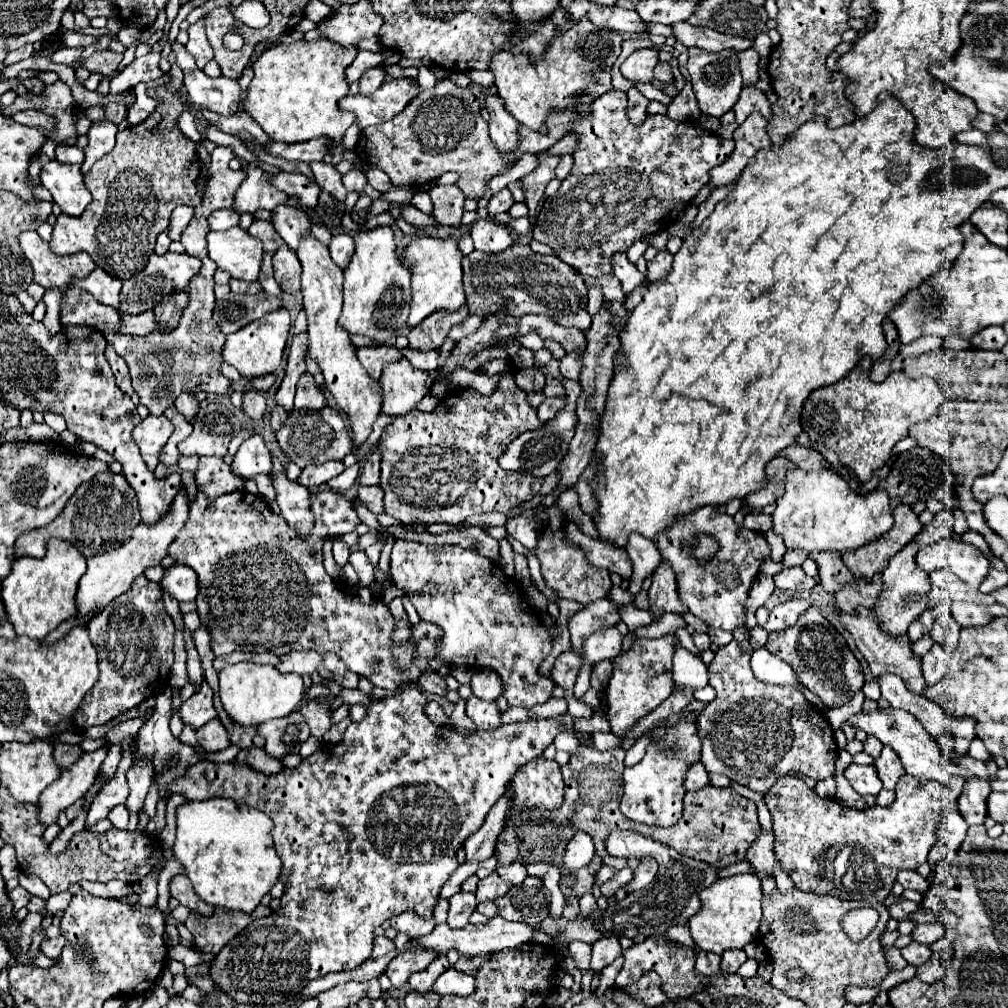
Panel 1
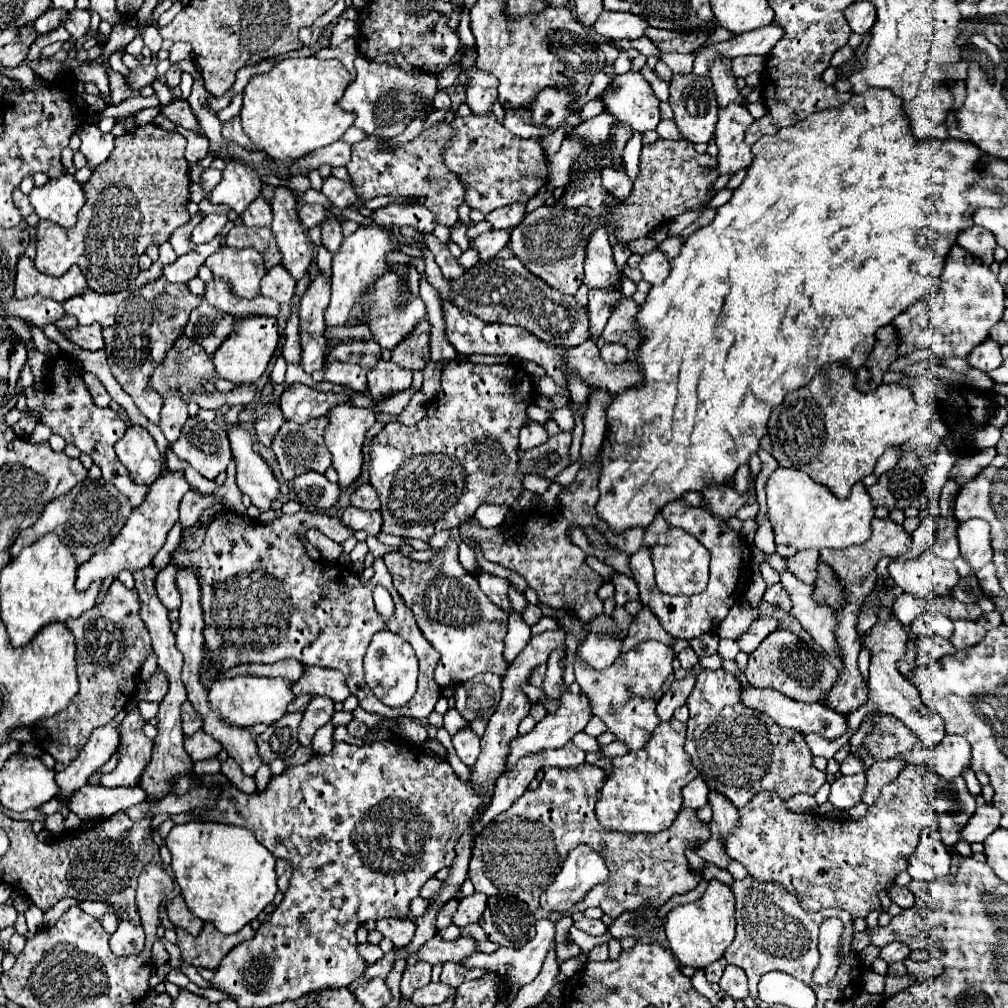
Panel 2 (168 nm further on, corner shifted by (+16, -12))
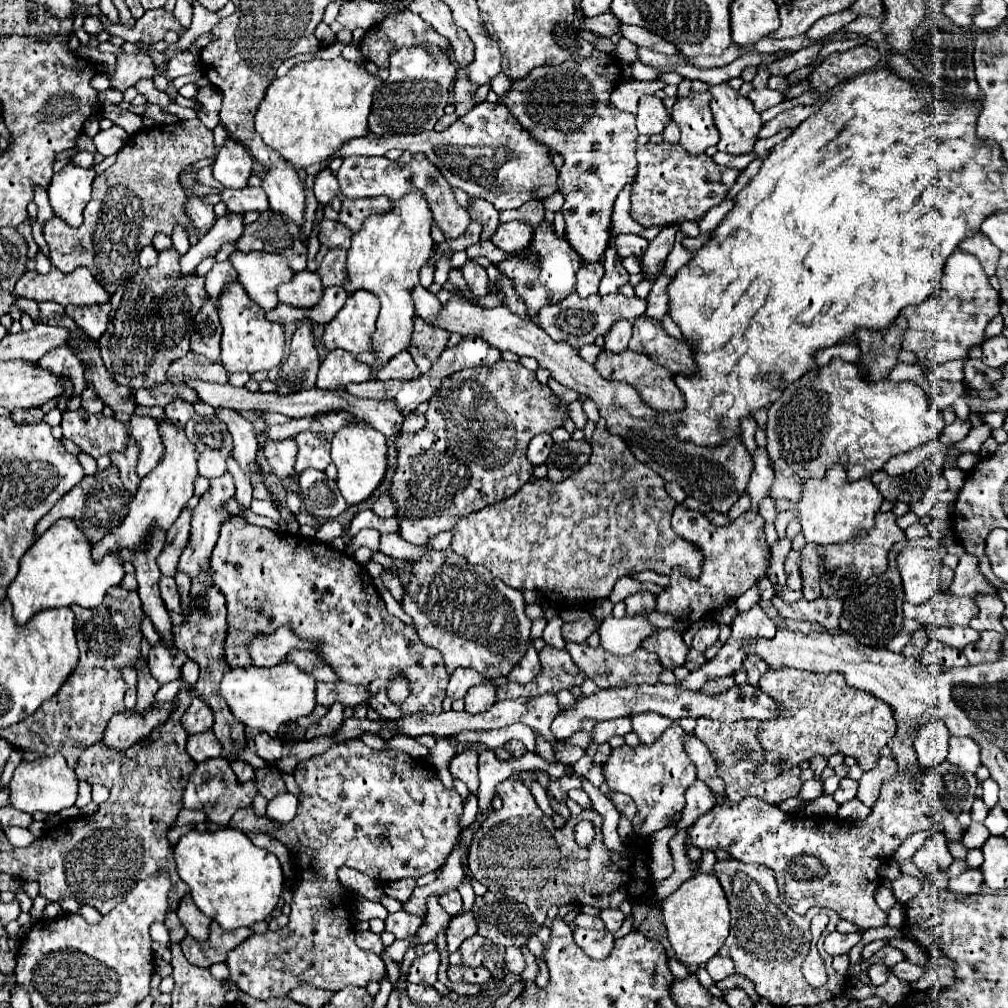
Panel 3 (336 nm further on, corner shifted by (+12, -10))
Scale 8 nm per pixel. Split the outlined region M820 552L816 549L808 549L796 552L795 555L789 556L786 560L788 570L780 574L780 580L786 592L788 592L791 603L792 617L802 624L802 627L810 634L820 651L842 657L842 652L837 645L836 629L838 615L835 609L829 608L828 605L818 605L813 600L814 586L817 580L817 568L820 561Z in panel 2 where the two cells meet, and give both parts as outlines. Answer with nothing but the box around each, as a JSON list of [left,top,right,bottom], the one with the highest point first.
[[786,549,820,586],[780,571,842,657]]

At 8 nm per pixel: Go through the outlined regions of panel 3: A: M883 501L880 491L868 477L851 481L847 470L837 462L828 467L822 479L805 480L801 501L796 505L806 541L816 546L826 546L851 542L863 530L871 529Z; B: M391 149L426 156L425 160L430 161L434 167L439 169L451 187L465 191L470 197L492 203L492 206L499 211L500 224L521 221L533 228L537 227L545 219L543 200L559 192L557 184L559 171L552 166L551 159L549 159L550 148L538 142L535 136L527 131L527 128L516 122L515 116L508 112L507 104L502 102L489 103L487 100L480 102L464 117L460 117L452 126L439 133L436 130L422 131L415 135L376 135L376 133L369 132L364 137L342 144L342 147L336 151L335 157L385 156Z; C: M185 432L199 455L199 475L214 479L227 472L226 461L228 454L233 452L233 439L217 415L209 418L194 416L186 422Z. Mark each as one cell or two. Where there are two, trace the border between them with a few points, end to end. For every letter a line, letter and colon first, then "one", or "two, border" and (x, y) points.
A: one
B: two, border (542, 202), (538, 199), (527, 200), (518, 208), (505, 209), (499, 212)
C: one

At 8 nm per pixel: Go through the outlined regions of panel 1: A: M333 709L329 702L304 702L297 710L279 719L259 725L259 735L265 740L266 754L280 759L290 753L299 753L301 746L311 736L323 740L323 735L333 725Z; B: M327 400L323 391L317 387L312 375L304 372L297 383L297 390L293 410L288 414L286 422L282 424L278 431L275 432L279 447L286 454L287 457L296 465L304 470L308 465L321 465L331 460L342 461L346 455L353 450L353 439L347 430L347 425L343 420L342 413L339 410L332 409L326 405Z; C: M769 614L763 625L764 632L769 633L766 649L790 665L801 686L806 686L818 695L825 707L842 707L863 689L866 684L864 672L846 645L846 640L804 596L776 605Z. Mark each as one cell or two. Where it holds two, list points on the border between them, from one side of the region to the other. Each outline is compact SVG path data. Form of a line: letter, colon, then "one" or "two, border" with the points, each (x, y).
A: two, border (299, 709), (299, 712), (309, 726), (311, 735)
B: two, border (327, 406), (319, 409), (305, 407), (293, 410)
C: two, border (810, 605), (796, 618), (793, 624), (779, 631), (772, 631), (769, 634)

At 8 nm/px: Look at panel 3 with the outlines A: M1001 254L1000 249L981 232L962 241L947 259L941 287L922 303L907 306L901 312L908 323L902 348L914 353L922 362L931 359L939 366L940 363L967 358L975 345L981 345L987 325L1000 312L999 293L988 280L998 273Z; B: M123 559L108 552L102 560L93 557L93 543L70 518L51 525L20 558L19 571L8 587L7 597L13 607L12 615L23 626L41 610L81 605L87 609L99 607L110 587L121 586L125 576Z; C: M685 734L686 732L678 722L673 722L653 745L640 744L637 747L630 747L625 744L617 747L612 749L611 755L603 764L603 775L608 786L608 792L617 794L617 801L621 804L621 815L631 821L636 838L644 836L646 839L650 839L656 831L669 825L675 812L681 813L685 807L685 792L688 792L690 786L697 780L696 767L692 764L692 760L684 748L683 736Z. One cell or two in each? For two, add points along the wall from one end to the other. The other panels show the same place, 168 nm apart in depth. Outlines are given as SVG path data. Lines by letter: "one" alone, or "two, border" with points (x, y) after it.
A: two, border (957, 250), (973, 254), (988, 278)
B: one
C: two, border (615, 792), (627, 794), (633, 801), (636, 810), (631, 820)

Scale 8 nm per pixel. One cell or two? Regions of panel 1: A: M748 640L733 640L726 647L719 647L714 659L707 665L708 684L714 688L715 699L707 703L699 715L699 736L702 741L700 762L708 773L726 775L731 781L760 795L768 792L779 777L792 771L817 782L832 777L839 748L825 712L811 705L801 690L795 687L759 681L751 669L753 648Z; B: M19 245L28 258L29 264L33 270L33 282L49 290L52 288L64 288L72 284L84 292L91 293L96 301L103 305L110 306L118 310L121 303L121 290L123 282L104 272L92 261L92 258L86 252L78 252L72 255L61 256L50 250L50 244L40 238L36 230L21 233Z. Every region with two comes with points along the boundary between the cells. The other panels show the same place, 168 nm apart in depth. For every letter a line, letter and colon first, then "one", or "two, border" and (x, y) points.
A: one
B: two, border (96, 265), (86, 276), (76, 277), (71, 283)

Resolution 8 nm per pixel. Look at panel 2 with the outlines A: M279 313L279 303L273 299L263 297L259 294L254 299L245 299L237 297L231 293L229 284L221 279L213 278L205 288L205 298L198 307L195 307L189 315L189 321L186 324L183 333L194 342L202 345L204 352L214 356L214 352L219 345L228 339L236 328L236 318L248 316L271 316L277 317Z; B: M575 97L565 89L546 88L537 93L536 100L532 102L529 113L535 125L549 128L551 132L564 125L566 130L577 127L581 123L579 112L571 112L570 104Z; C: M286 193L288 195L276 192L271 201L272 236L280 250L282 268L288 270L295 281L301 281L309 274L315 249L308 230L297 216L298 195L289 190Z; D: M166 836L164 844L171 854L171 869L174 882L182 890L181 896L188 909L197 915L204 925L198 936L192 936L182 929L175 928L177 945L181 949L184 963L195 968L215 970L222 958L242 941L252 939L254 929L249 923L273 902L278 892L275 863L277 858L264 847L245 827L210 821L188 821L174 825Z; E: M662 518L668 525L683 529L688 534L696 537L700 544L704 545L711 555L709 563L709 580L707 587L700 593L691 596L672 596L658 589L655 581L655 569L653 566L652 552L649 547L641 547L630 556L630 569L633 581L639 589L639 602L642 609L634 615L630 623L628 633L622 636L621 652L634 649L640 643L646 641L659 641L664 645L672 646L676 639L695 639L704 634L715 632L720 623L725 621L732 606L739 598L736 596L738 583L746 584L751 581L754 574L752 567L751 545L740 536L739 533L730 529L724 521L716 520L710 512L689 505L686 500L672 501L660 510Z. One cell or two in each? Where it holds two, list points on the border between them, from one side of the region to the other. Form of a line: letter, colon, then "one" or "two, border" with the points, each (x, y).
A: two, border (204, 300), (220, 310), (235, 318)
B: one
C: one
D: two, border (205, 922), (211, 922), (221, 932), (226, 934), (235, 932), (246, 923), (248, 924)
E: two, border (642, 604), (645, 604), (652, 611), (664, 630), (674, 640)

